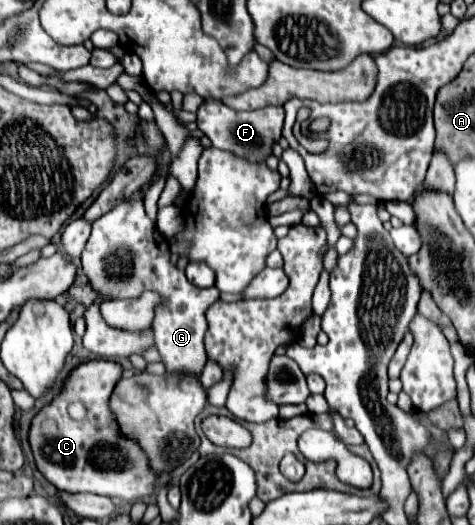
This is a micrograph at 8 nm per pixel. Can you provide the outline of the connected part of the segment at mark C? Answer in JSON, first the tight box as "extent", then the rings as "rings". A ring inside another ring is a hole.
{"extent":[30,360,160,504],"rings":[[[112,360],[84,362],[70,374],[70,378],[66,380],[64,392],[50,406],[46,406],[38,416],[34,416],[30,426],[30,446],[34,452],[36,466],[44,474],[44,478],[50,484],[54,484],[60,492],[72,492],[72,494],[90,492],[90,494],[100,494],[108,498],[120,498],[130,504],[138,500],[146,500],[156,492],[156,480],[160,474],[150,470],[150,460],[146,452],[142,452],[136,440],[130,440],[120,432],[116,416],[114,412],[110,412],[110,396],[114,392],[114,386],[122,378],[122,372],[124,368]],[[74,402],[80,402],[86,408],[86,416],[80,420],[74,420],[68,414],[68,406]]]}

